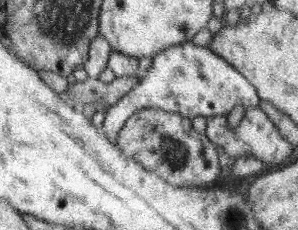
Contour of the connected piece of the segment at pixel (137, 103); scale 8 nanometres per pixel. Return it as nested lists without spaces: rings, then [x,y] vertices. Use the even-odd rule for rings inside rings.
[[[188,41],[167,50],[161,51],[153,58],[151,66],[146,75],[140,80],[140,83],[128,95],[123,95],[122,99],[111,106],[106,111],[106,118],[102,130],[105,135],[113,142],[116,142],[119,131],[125,126],[125,123],[141,109],[161,109],[164,111],[182,114],[183,116],[197,118],[203,116],[229,116],[229,111],[235,107],[245,107],[249,110],[251,107],[260,106],[260,96],[256,85],[239,72],[229,61],[217,54],[209,45],[197,46]]]

